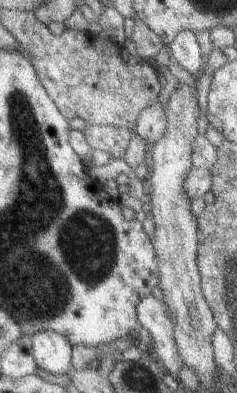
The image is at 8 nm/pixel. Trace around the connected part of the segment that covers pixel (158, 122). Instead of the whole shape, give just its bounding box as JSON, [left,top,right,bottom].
[132,102,166,147]

